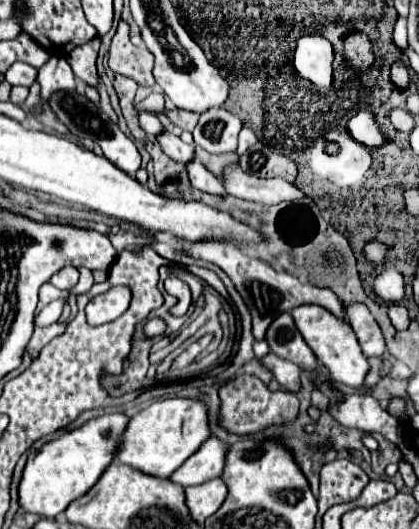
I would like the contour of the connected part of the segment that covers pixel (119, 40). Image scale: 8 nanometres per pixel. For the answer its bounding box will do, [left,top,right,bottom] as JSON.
[108,21,154,87]

